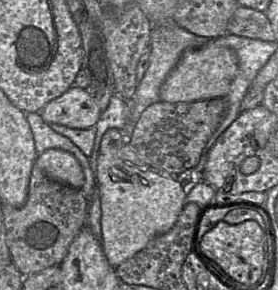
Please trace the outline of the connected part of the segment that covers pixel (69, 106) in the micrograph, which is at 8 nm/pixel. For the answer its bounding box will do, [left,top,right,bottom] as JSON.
[39,86,101,129]

